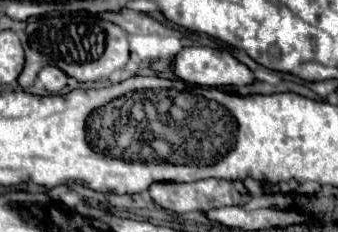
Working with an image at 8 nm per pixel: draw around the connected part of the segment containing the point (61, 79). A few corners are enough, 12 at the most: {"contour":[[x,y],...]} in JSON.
{"contour":[[59,67],[41,69],[39,81],[49,93],[61,93],[67,75]]}

